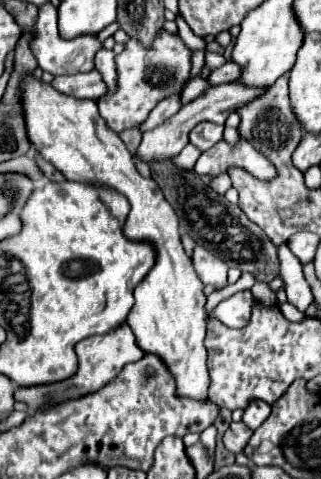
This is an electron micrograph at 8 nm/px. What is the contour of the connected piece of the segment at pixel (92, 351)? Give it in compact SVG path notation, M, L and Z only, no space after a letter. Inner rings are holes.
M124 323L124 325L120 325L120 329L112 329L106 335L86 337L84 341L80 341L76 345L76 355L78 355L78 371L74 377L60 381L60 383L52 383L52 385L40 385L34 389L18 387L16 401L24 401L28 405L28 411L34 413L36 409L50 409L50 405L70 401L72 397L82 397L84 393L94 393L96 389L104 387L108 381L112 381L112 377L116 377L126 363L138 361L144 355L144 351L136 345L132 329Z

